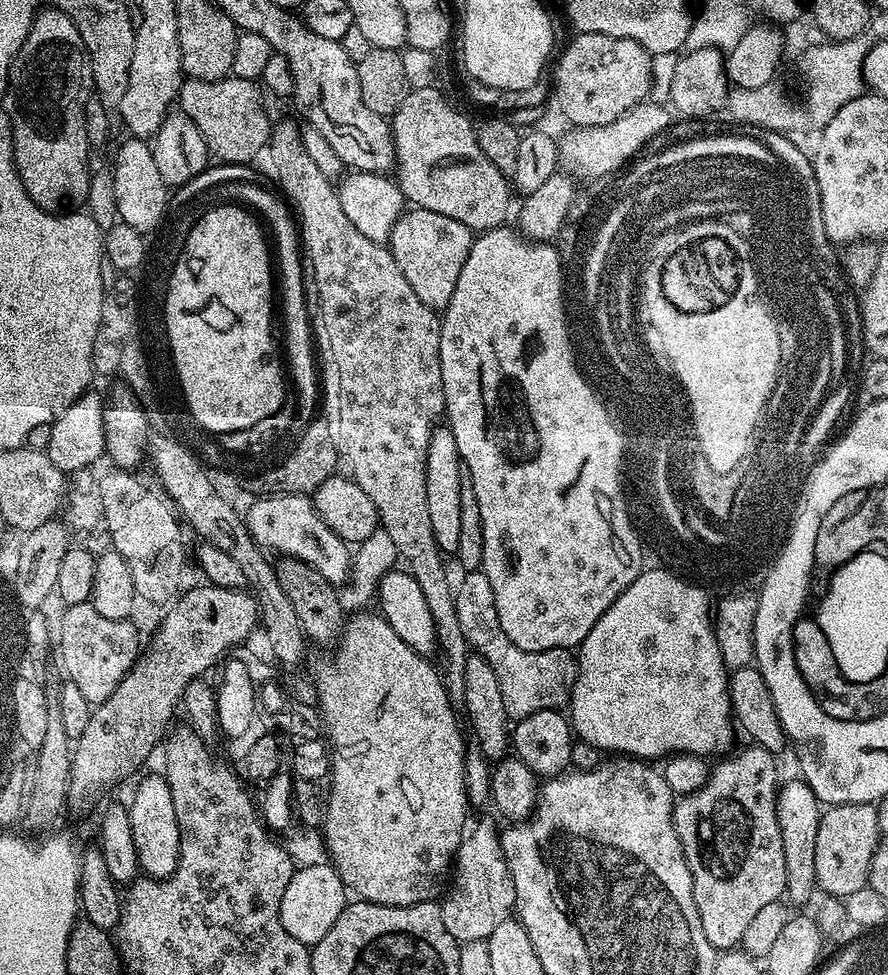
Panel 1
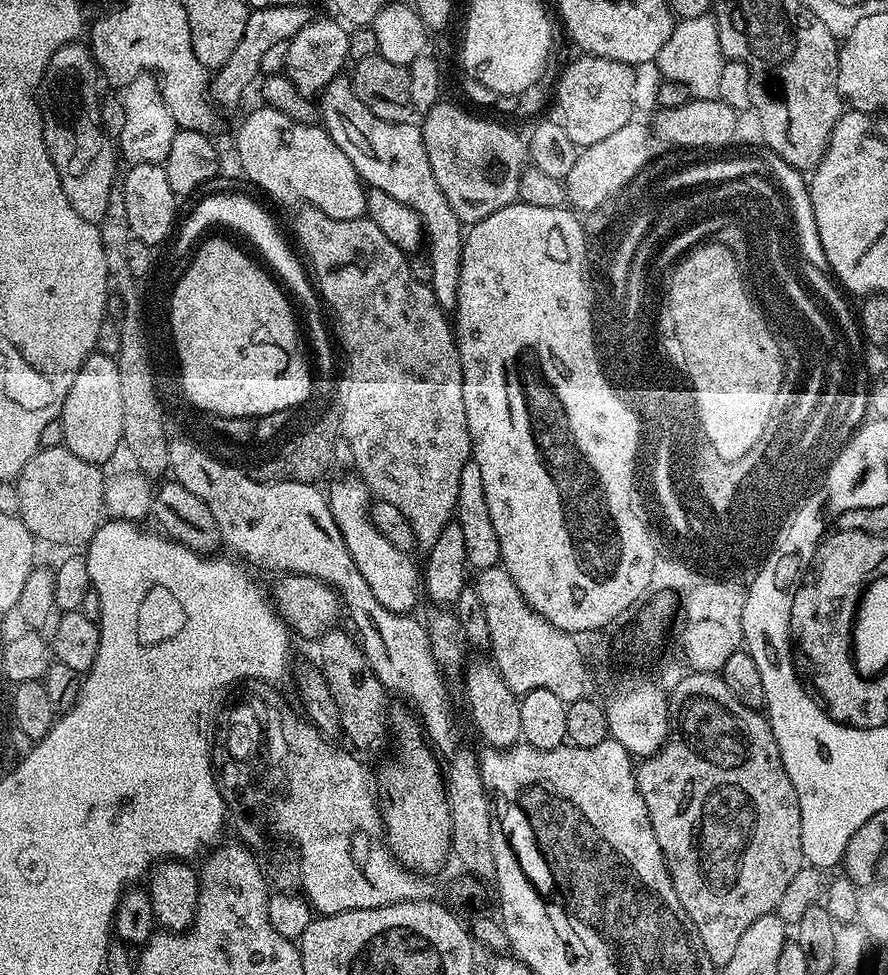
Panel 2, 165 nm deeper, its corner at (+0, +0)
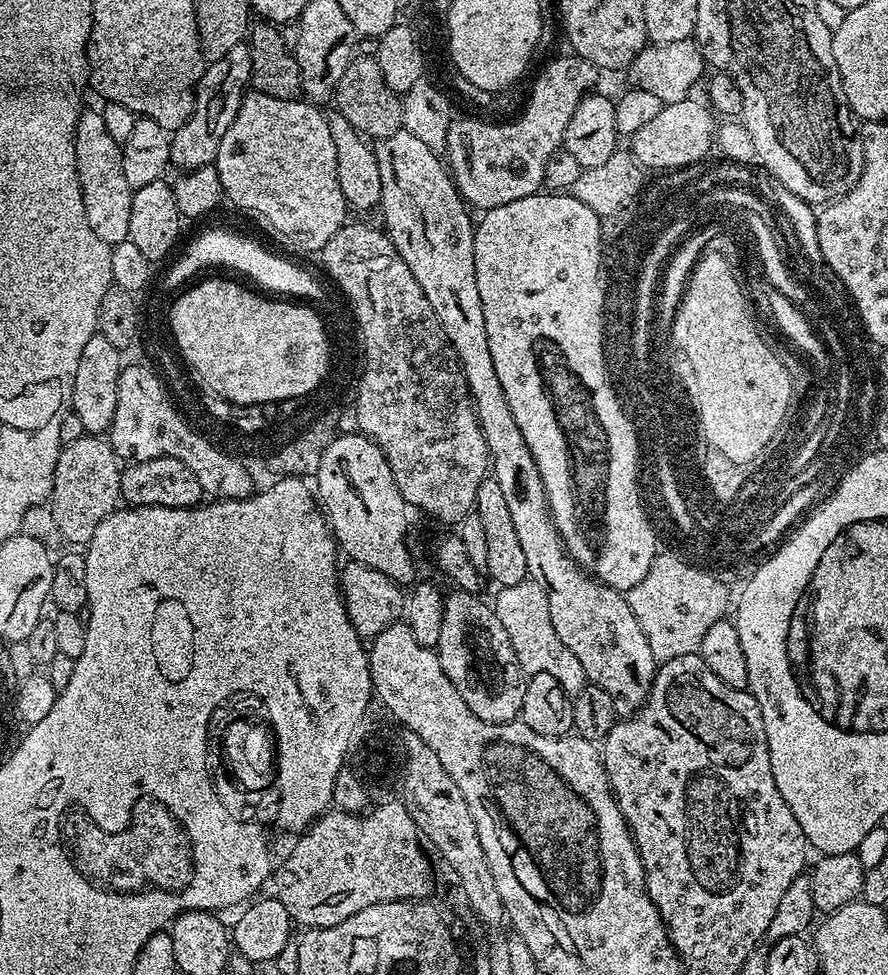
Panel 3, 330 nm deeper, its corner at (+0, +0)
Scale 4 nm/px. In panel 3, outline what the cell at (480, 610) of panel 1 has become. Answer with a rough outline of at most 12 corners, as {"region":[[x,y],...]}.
{"region":[[543,586],[500,588],[496,616],[520,669],[550,674],[566,693],[586,683]]}

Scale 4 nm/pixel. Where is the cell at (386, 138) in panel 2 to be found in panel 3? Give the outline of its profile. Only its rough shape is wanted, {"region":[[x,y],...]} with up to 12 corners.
{"region":[[379,141],[383,231],[460,360],[529,577],[617,717],[658,662],[552,520],[506,402],[476,229],[437,149]]}

